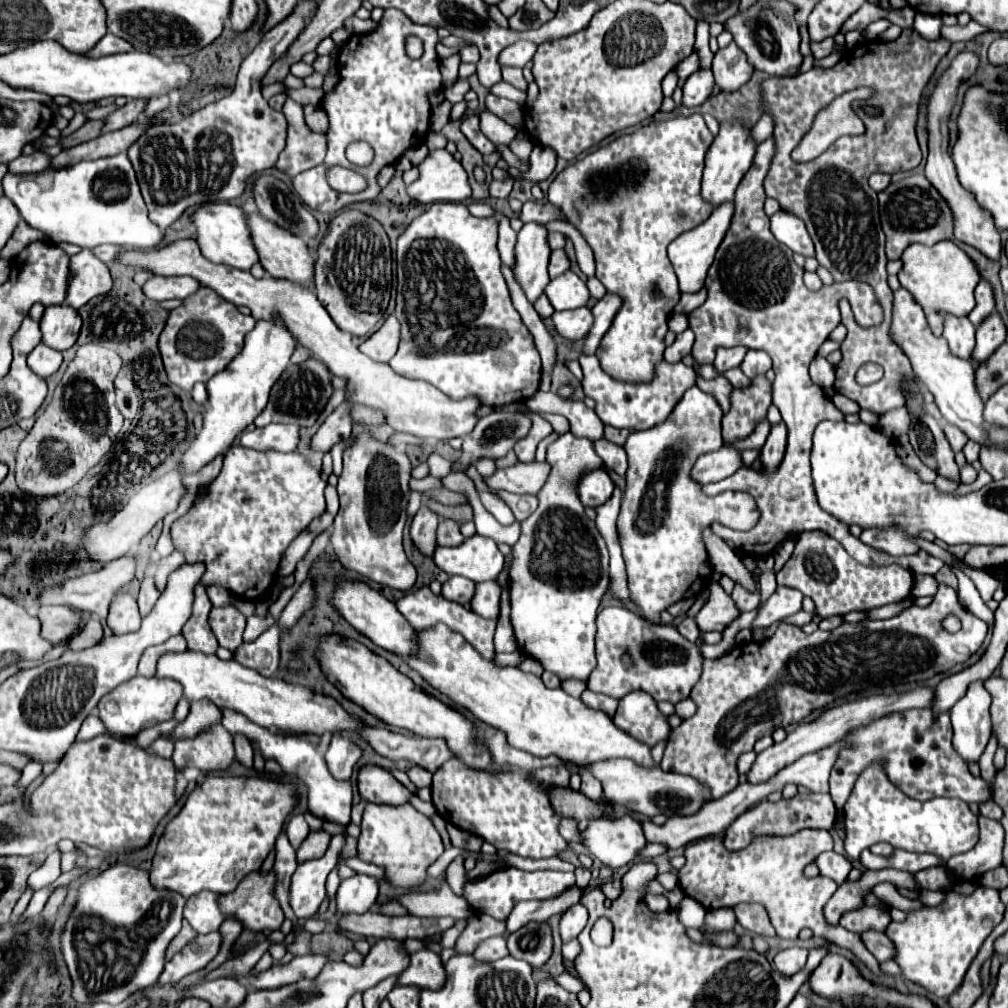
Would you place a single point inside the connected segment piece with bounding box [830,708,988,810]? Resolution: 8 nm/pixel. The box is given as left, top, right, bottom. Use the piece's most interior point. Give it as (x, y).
(915, 746)

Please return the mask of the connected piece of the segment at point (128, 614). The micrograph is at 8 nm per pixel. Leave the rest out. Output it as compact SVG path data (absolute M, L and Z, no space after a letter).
M116 594L110 604L110 618L108 626L114 634L128 634L136 632L140 626L140 614L136 606L136 598L130 594Z

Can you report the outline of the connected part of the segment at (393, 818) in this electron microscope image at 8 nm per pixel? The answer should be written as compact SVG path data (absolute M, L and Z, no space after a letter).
M366 804L364 818L362 818L362 834L358 838L358 858L364 862L372 862L376 866L386 868L386 878L396 886L416 888L426 880L426 868L444 852L442 838L434 828L432 820L420 814L412 804L404 806L388 806L388 804Z

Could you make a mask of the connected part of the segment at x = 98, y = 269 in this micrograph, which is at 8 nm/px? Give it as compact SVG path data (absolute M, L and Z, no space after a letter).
M90 250L70 258L70 282L64 304L72 308L84 306L90 298L106 294L112 288L112 276L104 262L100 262Z

